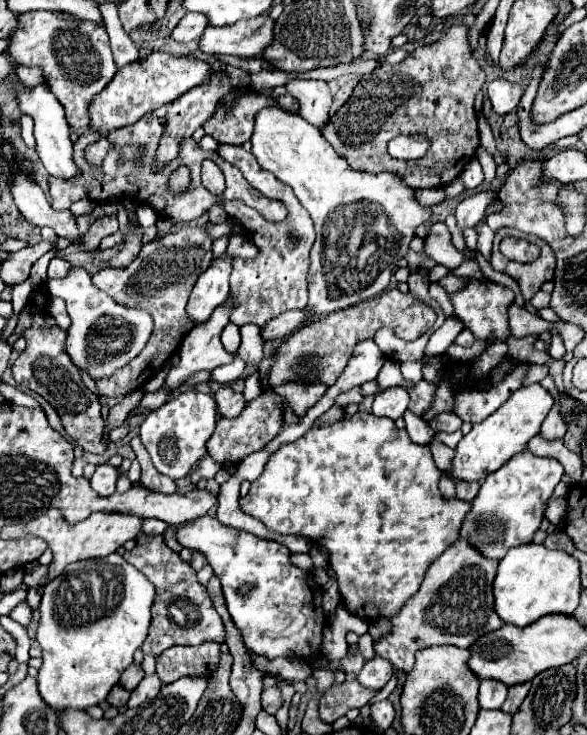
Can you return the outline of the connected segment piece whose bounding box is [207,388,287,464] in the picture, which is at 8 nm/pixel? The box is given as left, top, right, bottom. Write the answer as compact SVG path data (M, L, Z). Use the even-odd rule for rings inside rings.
M267 388L259 398L247 402L247 406L239 418L219 418L215 432L207 442L209 456L217 464L239 464L247 454L263 450L279 434L279 428L283 426L283 408L285 406L287 406L287 402L281 396L277 396L273 392L273 388Z

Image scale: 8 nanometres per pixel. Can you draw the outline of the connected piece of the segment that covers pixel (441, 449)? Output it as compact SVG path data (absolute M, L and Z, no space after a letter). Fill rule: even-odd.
M433 440L433 442L429 444L429 448L431 448L431 452L433 452L435 464L437 464L443 472L449 470L451 460L453 460L453 456L455 456L455 450L451 450L449 446L445 446L445 444L439 442L439 440Z

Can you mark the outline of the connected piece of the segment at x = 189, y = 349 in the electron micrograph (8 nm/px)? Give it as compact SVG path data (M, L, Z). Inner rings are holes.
M227 300L223 306L219 306L219 308L211 314L209 322L205 322L205 324L201 324L201 326L195 326L195 328L183 338L181 348L179 348L179 364L169 370L167 380L165 380L165 384L163 384L159 390L155 390L155 392L145 392L145 396L143 396L143 400L141 400L141 408L135 410L133 414L147 414L147 412L151 412L151 410L161 408L161 406L169 400L171 392L177 390L177 388L181 388L191 374L195 374L195 372L199 372L199 370L209 370L209 372L211 372L213 368L223 366L223 364L229 364L229 362L233 360L233 356L223 348L223 344L221 344L221 340L219 340L223 326L229 322L229 312L231 312L229 306L231 306L231 300Z

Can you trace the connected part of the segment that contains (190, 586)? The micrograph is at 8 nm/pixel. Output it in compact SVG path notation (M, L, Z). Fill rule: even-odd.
M143 534L137 538L137 546L125 552L123 558L133 564L141 574L145 574L155 584L155 604L149 636L143 642L143 654L159 656L171 646L197 646L199 642L225 642L225 628L219 614L213 608L207 590L197 582L195 570L179 558L177 552L169 550L163 536Z

